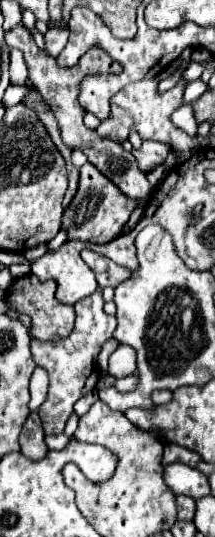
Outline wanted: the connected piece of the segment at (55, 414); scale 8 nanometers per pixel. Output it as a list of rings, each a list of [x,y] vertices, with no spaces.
[[[98,289],[96,293],[76,303],[76,325],[66,339],[50,341],[50,343],[32,339],[32,347],[30,347],[32,359],[38,367],[48,371],[48,379],[50,379],[48,397],[38,409],[38,415],[44,425],[44,433],[62,433],[68,417],[74,411],[74,403],[84,395],[84,391],[92,391],[98,383],[100,369],[96,359],[102,345],[112,337],[116,327],[116,317],[106,315],[102,307],[104,307],[102,289]]]

